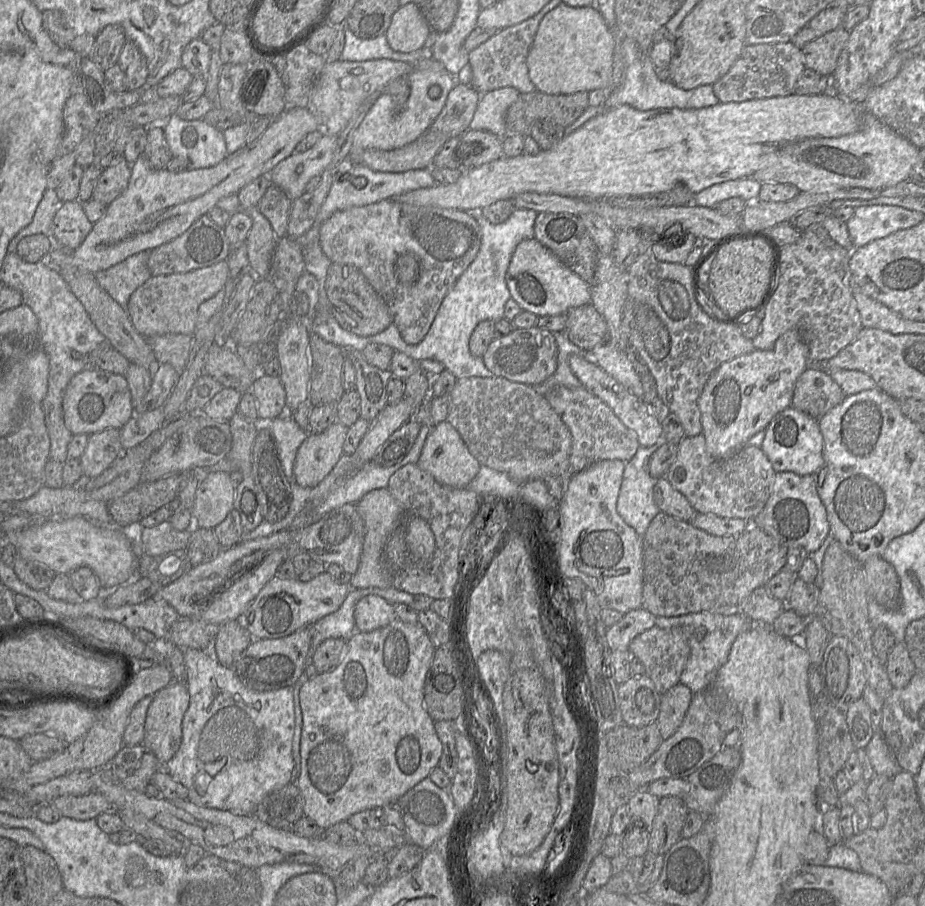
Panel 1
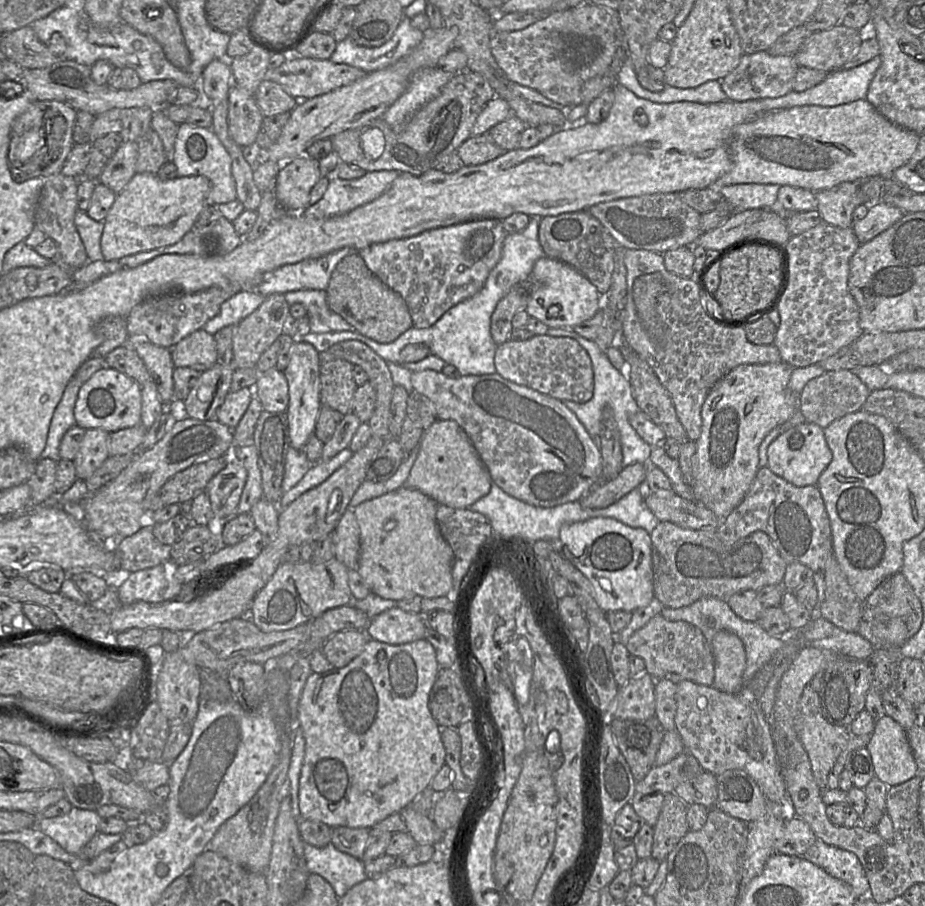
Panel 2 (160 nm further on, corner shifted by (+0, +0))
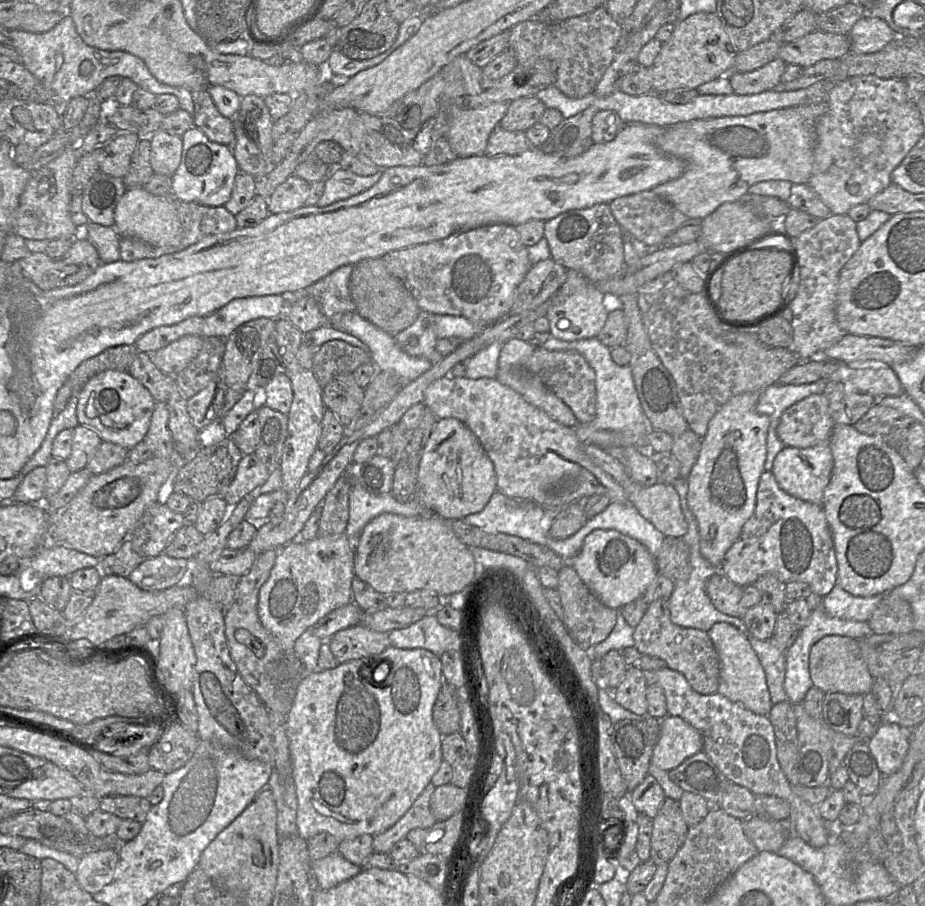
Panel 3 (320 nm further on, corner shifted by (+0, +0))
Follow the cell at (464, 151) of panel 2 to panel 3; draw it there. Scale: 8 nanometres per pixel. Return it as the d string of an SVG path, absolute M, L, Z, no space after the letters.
M499 125L490 134L484 154L490 157L518 155L532 148L526 133L511 132Z

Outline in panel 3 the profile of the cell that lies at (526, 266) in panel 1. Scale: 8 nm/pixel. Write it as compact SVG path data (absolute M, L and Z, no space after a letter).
M568 269L566 279L552 296L552 305L545 315L550 323L551 335L567 342L597 337L609 313L603 305L603 297L603 293L581 273Z

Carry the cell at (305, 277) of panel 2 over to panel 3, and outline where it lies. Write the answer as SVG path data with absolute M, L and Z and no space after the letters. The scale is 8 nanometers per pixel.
M353 265L341 266L302 291L281 295L290 302L298 296L312 297L318 301L329 320L336 320L344 313L355 311L355 304L350 293L352 271Z

